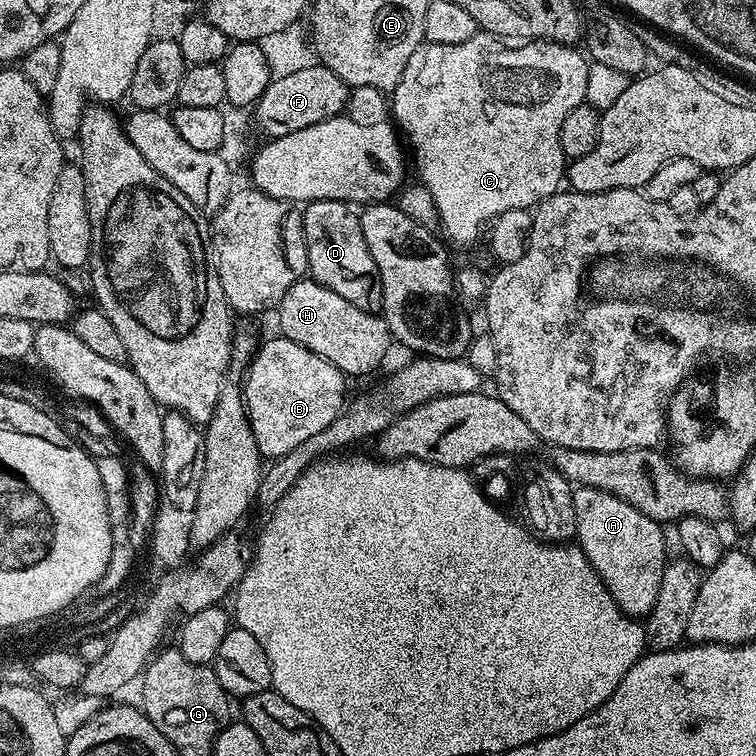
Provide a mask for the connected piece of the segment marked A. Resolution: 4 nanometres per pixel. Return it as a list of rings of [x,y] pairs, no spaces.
[[[597,488],[575,489],[574,514],[578,546],[602,578],[614,602],[627,616],[647,617],[654,598],[658,598],[658,586],[664,573],[665,529],[657,520],[646,518],[642,510],[630,506],[630,502],[622,502],[622,498]]]

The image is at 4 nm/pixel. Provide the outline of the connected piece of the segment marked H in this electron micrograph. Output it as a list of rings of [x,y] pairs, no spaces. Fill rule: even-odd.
[[[311,278],[296,279],[290,290],[286,290],[274,315],[280,319],[279,335],[285,336],[290,342],[298,342],[298,346],[306,346],[306,350],[318,354],[318,358],[326,358],[326,362],[330,362],[348,378],[364,376],[367,372],[374,371],[387,358],[388,347],[393,347],[394,344],[392,331],[389,330],[383,315],[358,310],[354,302],[346,302],[342,294],[334,294],[334,290],[322,286]]]

